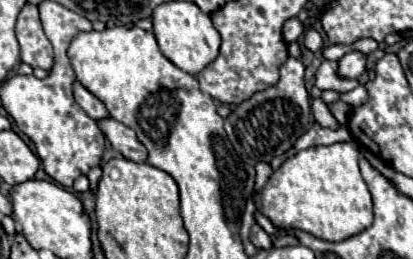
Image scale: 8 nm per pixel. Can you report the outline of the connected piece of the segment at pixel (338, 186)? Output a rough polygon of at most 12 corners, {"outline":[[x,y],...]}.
{"outline":[[353,143],[297,151],[265,183],[279,229],[343,241],[373,223]]}

